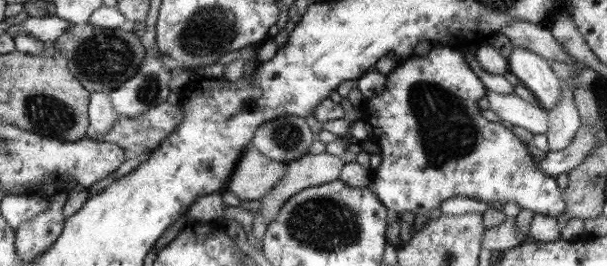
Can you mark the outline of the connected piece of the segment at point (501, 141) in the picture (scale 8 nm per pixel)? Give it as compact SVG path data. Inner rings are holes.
M435 45L426 56L412 55L407 57L408 61L403 61L394 71L391 71L387 75L387 89L382 95L377 95L373 99L367 100L363 105L363 119L369 126L371 134L376 136L378 139L378 146L380 147L380 155L382 157L382 163L372 171L372 184L374 184L373 190L378 198L383 202L384 207L388 207L389 210L395 211L396 213L402 213L403 211L410 211L410 213L428 214L430 209L436 209L440 207L440 204L446 201L448 198L460 194L481 202L498 201L501 205L507 203L516 203L521 208L531 209L536 213L547 215L556 218L558 215L562 215L565 212L565 202L560 199L562 191L560 187L556 185L556 178L547 175L546 172L540 171L536 167L536 161L534 157L528 153L528 147L526 143L522 143L510 129L506 129L503 124L499 122L488 121L482 117L482 109L478 111L478 105L476 101L485 97L486 89L484 84L480 81L480 78L472 68L466 63L464 59L464 53L451 48L450 46Z

